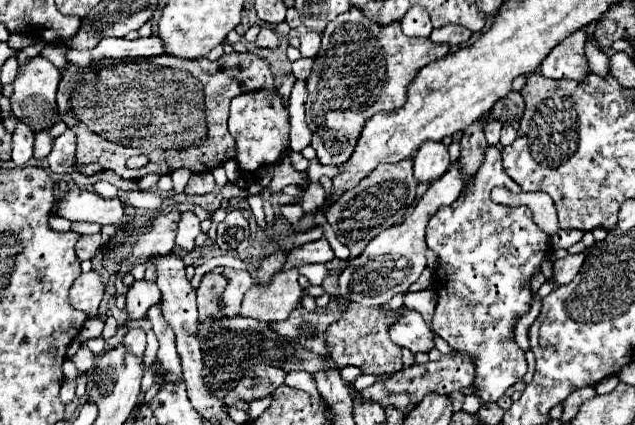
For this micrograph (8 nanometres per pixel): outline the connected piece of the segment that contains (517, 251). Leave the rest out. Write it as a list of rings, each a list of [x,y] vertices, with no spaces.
[[[487,147],[485,157],[477,173],[469,179],[467,187],[459,195],[459,199],[447,207],[441,207],[427,225],[427,247],[433,249],[439,257],[439,265],[435,271],[433,287],[437,291],[437,309],[433,315],[433,331],[441,335],[453,349],[465,351],[475,359],[477,377],[475,387],[481,403],[497,401],[513,383],[521,381],[527,373],[525,353],[513,339],[513,327],[521,315],[531,309],[531,277],[539,273],[541,261],[549,255],[549,235],[533,221],[533,213],[529,207],[507,207],[491,201],[489,193],[493,187],[503,185],[511,193],[519,193],[521,187],[511,181],[501,165],[501,151],[497,147]]]

